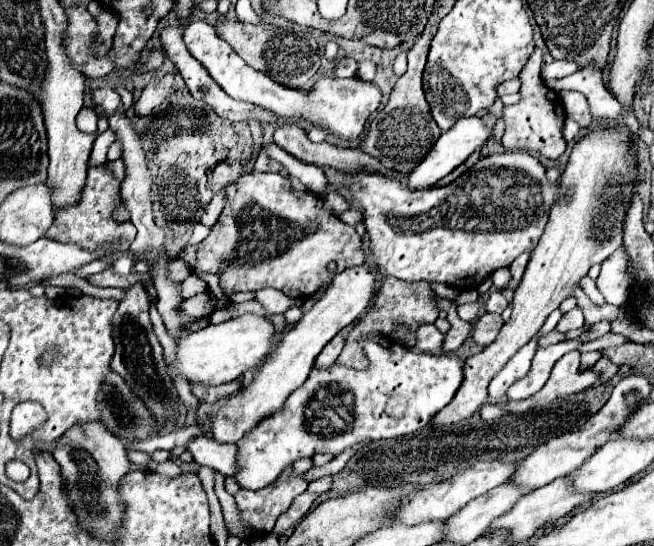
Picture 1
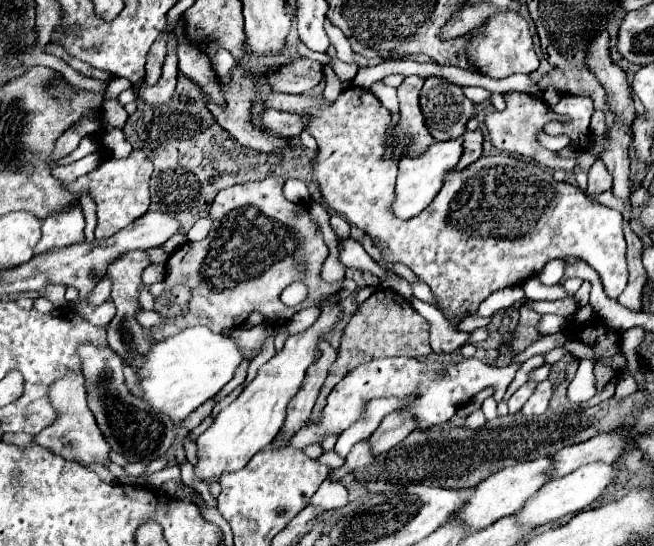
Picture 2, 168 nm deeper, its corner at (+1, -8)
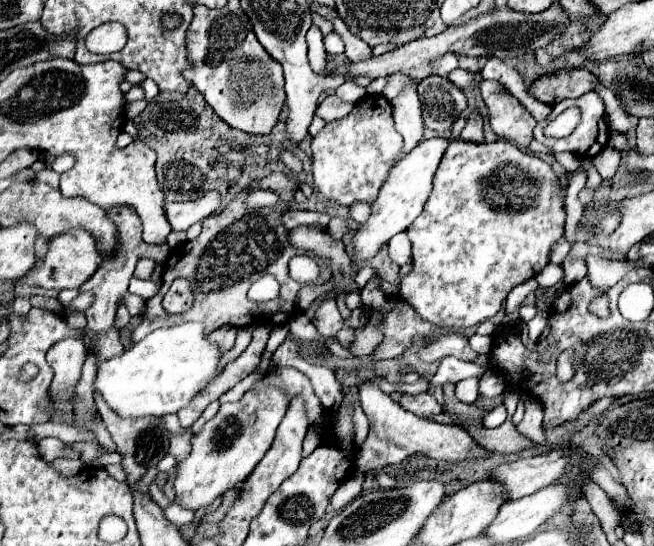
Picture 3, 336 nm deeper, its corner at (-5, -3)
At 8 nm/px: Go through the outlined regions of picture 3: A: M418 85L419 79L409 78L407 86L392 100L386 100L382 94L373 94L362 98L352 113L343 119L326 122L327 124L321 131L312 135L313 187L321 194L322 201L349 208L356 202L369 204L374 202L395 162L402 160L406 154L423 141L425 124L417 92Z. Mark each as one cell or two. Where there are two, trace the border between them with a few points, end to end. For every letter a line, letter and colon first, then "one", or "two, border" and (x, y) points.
A: two, border (389, 100), (394, 128), (402, 138), (402, 146), (395, 157), (396, 160)

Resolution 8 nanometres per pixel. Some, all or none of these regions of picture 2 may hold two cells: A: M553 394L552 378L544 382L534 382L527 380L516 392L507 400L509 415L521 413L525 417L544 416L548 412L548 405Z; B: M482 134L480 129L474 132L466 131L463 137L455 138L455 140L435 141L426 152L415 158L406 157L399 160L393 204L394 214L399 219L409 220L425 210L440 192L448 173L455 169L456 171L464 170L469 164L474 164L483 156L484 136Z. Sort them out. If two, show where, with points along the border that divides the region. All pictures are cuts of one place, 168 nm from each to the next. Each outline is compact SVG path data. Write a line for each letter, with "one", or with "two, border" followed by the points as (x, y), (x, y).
A: two, border (539, 383), (520, 408), (520, 411)
B: two, border (463, 137), (462, 152), (455, 168)

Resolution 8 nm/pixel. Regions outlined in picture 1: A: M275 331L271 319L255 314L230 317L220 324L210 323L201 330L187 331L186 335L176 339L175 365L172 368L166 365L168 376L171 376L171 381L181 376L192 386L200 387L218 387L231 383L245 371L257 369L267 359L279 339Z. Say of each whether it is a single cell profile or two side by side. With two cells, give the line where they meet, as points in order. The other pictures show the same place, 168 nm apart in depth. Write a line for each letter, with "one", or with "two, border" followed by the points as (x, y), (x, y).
A: one

